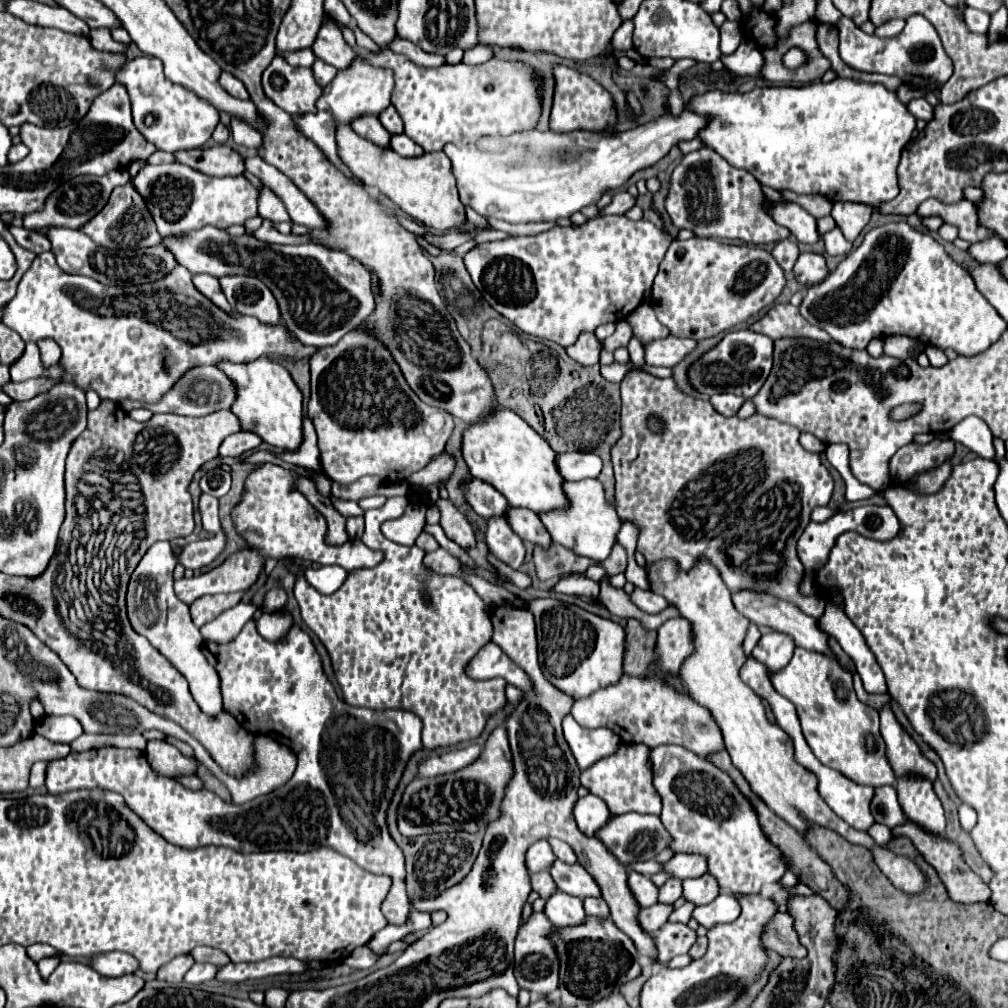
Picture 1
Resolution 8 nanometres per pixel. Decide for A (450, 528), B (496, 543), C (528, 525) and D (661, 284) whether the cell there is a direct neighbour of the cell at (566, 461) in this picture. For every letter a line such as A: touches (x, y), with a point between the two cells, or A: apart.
A: apart
B: apart
C: apart
D: apart

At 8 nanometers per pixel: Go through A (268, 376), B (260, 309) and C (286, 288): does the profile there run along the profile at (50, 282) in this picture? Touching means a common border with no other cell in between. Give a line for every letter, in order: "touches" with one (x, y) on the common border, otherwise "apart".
A: touches (249, 361)
B: touches (256, 318)
C: touches (297, 338)

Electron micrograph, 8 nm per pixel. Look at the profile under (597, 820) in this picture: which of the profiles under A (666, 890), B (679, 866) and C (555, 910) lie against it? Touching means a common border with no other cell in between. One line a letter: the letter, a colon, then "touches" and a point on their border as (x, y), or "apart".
A: apart
B: apart
C: apart

